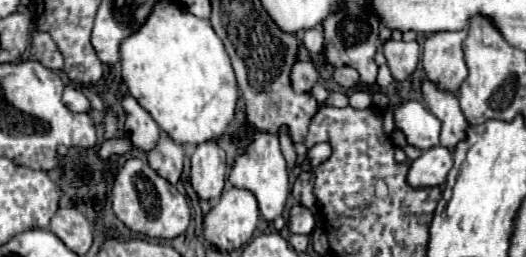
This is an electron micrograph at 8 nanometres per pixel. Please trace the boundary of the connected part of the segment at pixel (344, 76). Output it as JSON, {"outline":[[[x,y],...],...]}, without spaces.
{"outline":[[[337,67],[333,73],[333,79],[341,85],[341,87],[355,87],[359,81],[359,73],[353,67]]]}

